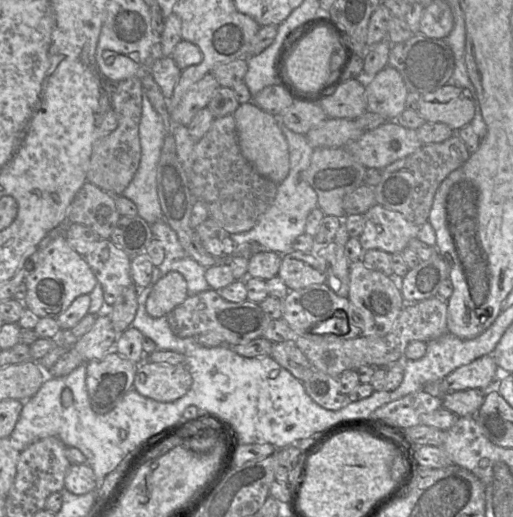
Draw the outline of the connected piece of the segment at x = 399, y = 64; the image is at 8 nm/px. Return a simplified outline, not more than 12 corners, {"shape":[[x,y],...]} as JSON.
{"shape":[[416,33],[391,46],[388,66],[409,92],[452,81],[445,39]]}

